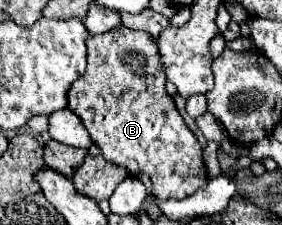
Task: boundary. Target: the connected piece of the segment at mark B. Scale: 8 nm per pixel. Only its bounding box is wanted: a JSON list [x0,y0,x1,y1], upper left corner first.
[67,26,209,200]

